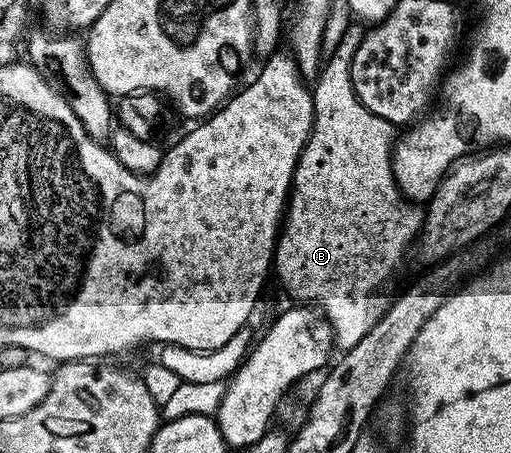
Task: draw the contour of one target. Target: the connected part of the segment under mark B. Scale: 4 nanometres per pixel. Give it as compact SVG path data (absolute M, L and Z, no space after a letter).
M352 19L344 30L344 34L338 43L338 47L330 56L327 56L325 63L321 66L317 77L316 85L313 84L311 95L313 97L313 129L310 131L309 139L305 143L304 149L297 161L297 167L294 170L294 177L291 183L291 196L288 200L287 210L284 215L282 232L279 234L278 243L274 250L274 262L272 264L274 275L278 277L283 287L296 299L297 302L308 305L317 305L326 312L326 319L333 327L335 348L341 352L347 351L356 345L372 329L372 325L379 320L382 312L387 306L385 300L377 293L378 289L391 277L396 265L401 261L406 246L413 244L413 241L421 234L422 224L425 223L425 214L423 210L414 204L411 200L404 198L394 179L394 171L391 165L393 155L393 145L396 141L395 126L384 121L382 117L372 114L362 102L356 97L355 87L351 83L351 65L352 59L359 51L363 43L363 37L366 32L365 24L357 19Z

